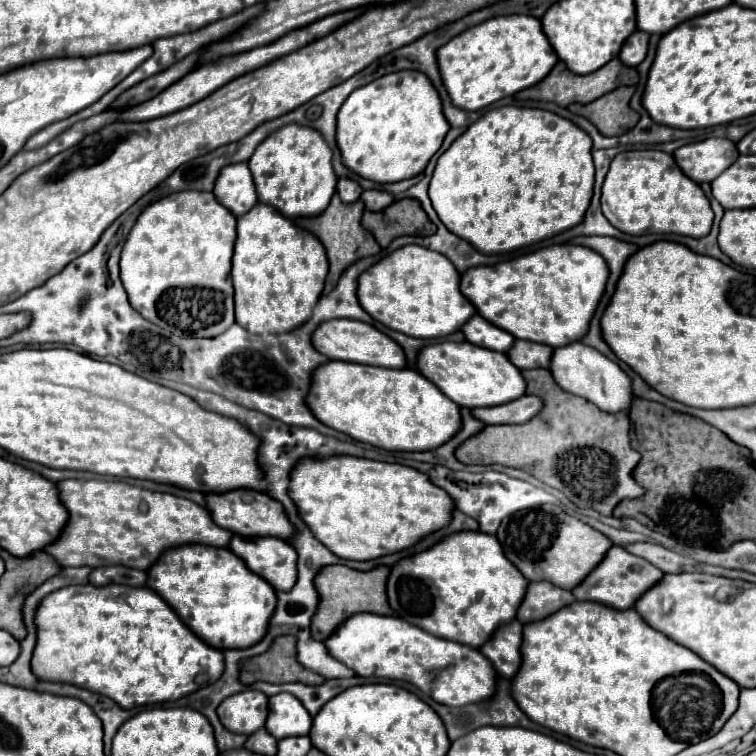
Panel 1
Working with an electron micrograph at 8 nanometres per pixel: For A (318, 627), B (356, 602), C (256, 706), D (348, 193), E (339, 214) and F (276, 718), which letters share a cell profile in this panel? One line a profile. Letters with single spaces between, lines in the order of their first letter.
A B
C
D
E
F

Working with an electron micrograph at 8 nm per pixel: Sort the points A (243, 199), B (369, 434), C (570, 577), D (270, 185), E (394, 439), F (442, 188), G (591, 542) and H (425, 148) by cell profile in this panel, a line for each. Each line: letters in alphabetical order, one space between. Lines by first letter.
A
B E
C G
D
F
H

